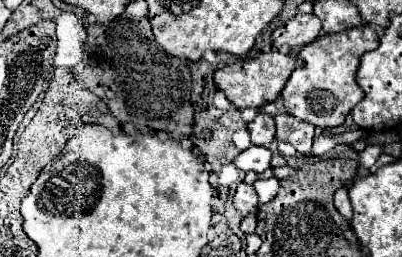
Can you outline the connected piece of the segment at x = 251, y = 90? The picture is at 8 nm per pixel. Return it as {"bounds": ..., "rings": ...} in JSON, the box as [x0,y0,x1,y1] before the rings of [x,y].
{"bounds":[214,51,304,109],"rings":[[[268,51],[268,53],[262,53],[256,59],[244,59],[244,61],[236,61],[234,65],[220,67],[214,73],[214,83],[218,85],[218,89],[222,89],[226,93],[228,101],[232,101],[232,105],[236,105],[238,109],[244,109],[244,107],[258,109],[266,103],[276,101],[276,97],[284,89],[286,81],[290,79],[292,71],[296,67],[300,67],[302,63],[304,61],[300,57],[294,59],[292,55],[282,55],[278,51]]]}

